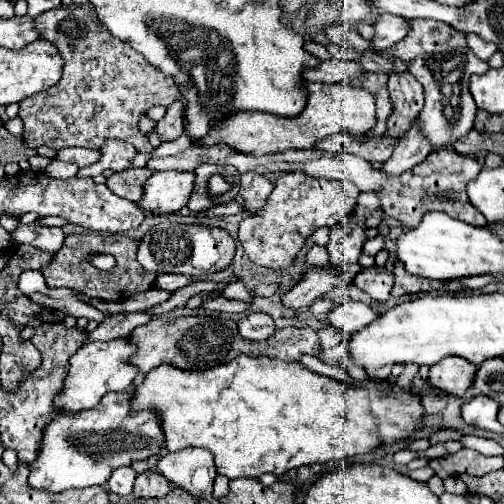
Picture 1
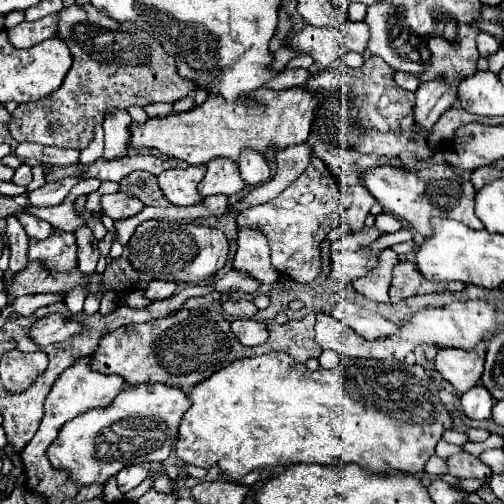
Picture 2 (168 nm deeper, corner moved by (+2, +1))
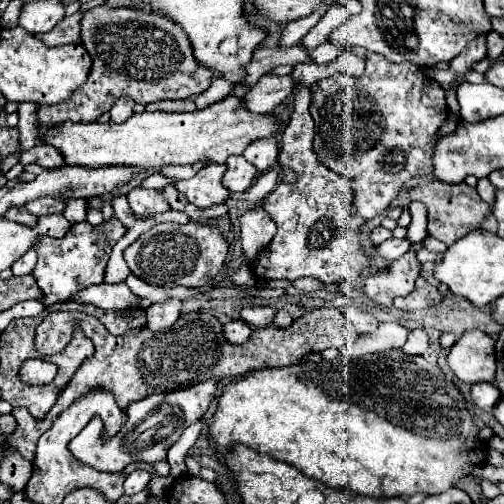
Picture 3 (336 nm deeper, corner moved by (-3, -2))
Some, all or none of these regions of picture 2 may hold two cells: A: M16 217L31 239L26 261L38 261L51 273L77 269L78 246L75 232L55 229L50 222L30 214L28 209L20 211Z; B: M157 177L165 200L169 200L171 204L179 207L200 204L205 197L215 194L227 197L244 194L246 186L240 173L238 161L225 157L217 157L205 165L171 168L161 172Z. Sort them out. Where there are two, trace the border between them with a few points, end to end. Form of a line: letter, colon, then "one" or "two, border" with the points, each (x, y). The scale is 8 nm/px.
A: two, border (55, 230), (44, 239), (30, 238)
B: two, border (205, 165), (206, 170), (197, 185), (199, 193), (205, 196)

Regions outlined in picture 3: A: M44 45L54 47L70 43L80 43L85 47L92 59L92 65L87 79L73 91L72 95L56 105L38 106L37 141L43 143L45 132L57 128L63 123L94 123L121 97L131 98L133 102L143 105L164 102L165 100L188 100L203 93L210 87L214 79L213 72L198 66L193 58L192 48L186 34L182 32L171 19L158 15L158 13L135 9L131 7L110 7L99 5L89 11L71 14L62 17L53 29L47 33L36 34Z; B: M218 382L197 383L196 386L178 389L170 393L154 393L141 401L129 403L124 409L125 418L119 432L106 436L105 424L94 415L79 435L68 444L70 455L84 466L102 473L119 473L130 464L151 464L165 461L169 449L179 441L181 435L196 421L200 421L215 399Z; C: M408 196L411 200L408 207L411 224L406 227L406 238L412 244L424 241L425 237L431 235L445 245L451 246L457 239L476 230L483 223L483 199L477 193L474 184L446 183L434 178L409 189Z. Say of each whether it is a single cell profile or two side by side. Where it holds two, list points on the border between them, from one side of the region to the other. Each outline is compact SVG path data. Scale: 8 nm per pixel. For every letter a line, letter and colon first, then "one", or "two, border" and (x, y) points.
A: two, border (84, 12), (79, 19), (80, 42)
B: one
C: two, border (411, 202), (417, 201), (425, 209), (428, 234)

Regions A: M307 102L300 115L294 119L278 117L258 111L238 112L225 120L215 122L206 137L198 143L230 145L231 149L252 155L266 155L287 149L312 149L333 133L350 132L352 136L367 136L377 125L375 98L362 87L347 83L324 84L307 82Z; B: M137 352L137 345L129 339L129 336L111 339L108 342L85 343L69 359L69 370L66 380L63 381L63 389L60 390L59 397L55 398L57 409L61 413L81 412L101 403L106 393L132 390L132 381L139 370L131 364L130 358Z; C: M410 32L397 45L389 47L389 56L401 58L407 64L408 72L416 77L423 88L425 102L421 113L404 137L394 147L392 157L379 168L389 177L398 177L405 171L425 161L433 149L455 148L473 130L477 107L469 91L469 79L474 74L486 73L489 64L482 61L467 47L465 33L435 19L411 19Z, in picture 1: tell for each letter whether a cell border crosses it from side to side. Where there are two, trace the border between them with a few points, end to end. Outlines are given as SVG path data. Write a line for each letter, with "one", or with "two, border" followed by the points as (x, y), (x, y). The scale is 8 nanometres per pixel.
A: one
B: one
C: two, border (417, 118), (419, 132), (433, 148)

